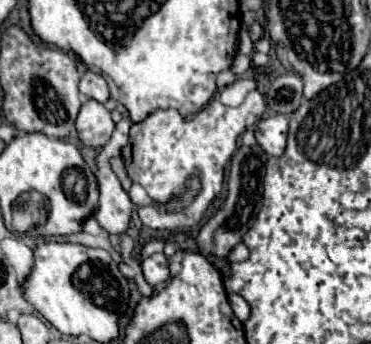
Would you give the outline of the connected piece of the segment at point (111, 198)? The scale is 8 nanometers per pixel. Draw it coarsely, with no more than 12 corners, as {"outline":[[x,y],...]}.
{"outline":[[123,118],[97,154],[99,206],[93,218],[109,234],[127,230],[133,202],[111,170],[127,144]]}

